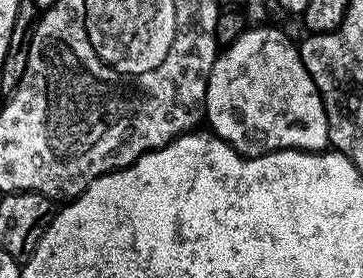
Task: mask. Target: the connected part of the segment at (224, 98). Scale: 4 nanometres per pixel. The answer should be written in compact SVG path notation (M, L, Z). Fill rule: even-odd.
M259 26L256 30L247 28L237 40L233 40L228 46L222 47L215 55L215 63L209 72L207 81L207 109L205 111L205 122L213 131L216 138L220 138L236 150L237 153L244 156L254 156L256 154L268 154L274 150L309 150L312 152L323 152L329 146L329 128L327 127L327 113L323 107L321 96L305 68L305 64L299 55L299 47L293 41L290 42L279 30L274 30L271 26Z

